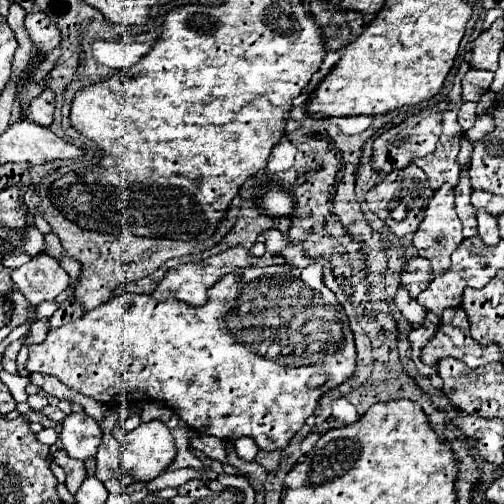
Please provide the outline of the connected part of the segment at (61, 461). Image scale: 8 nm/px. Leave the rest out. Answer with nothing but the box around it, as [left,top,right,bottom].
[54,449,86,495]

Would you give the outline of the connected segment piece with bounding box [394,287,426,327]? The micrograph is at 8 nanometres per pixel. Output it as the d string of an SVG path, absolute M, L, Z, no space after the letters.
M404 287L398 289L394 301L396 301L398 309L402 311L402 315L404 315L414 327L420 327L420 325L422 325L422 321L424 321L424 317L426 317L426 309L424 309L416 299L412 299L410 293L408 293Z

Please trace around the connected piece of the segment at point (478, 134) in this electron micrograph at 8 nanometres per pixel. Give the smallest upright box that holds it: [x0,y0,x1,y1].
[466,115,494,143]

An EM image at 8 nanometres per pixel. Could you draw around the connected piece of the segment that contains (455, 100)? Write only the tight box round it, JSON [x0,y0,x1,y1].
[412,61,470,191]

